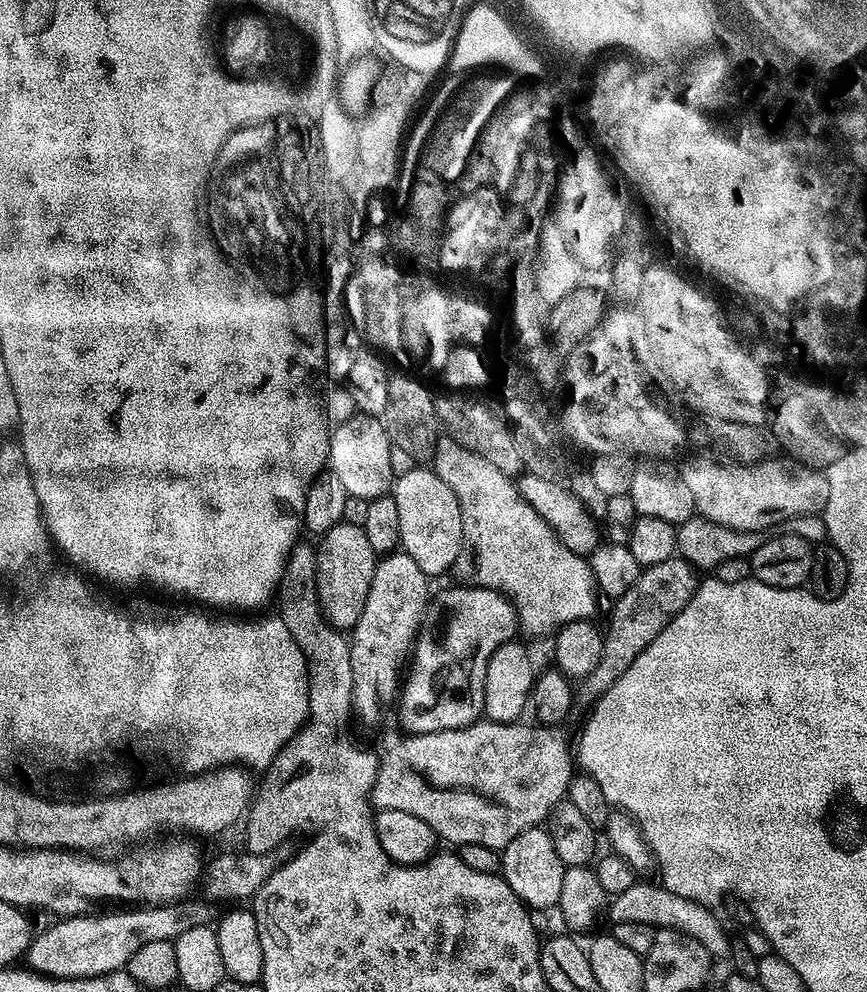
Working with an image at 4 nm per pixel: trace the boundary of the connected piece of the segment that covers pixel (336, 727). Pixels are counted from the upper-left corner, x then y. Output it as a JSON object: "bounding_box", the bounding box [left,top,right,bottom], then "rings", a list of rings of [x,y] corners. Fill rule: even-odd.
{"bounding_box":[246,543,378,852],"rings":[[[297,543],[288,559],[288,567],[284,573],[282,585],[278,590],[281,600],[279,619],[283,620],[286,630],[298,642],[305,660],[308,661],[308,718],[292,737],[285,742],[282,750],[267,765],[264,781],[259,781],[254,792],[254,799],[246,813],[248,824],[249,852],[268,852],[276,848],[282,841],[289,839],[295,828],[304,828],[308,824],[308,816],[316,816],[324,812],[325,821],[331,822],[346,810],[358,810],[369,803],[372,787],[376,781],[378,767],[377,753],[368,752],[365,756],[351,756],[352,740],[348,737],[348,719],[353,719],[351,692],[354,690],[354,670],[350,670],[349,637],[341,629],[335,628],[320,609],[320,599],[316,589],[316,550],[310,543]],[[328,684],[344,684],[344,692],[340,688],[331,688]]]}

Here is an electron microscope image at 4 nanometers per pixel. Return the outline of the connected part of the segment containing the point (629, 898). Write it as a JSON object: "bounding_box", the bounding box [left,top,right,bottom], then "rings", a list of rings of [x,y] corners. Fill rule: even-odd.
{"bounding_box":[606,882,730,958],"rings":[[[637,882],[630,886],[630,890],[622,890],[622,894],[611,897],[606,908],[606,916],[612,924],[622,922],[638,922],[648,924],[654,930],[657,928],[676,928],[682,934],[694,938],[694,942],[702,942],[713,958],[722,958],[729,955],[730,936],[724,933],[720,920],[715,916],[713,909],[707,904],[700,903],[699,899],[691,896],[679,896],[666,890],[659,883],[643,884]]]}

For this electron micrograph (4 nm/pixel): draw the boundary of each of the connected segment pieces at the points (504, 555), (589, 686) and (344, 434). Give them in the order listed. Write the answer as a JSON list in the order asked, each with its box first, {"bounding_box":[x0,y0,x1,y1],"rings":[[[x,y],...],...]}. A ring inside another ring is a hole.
[{"bounding_box":[434,438,596,636],"rings":[[[451,438],[441,439],[436,446],[434,471],[458,498],[458,506],[462,510],[462,534],[464,535],[463,559],[472,565],[468,568],[468,576],[477,588],[489,588],[502,593],[512,602],[516,610],[516,618],[521,629],[524,628],[532,636],[544,636],[555,633],[565,624],[573,624],[575,620],[592,620],[596,612],[596,577],[592,575],[591,563],[585,557],[574,554],[554,534],[554,530],[522,498],[517,481],[511,476],[502,474],[498,466],[486,462],[482,454],[478,454],[466,444],[460,444]]]},{"bounding_box":[574,554,698,710],"rings":[[[677,554],[666,558],[666,562],[658,562],[654,566],[643,569],[640,577],[636,580],[636,586],[626,590],[626,594],[615,597],[612,613],[608,616],[608,628],[603,629],[604,653],[602,658],[598,658],[598,666],[590,670],[584,679],[579,681],[574,694],[574,704],[577,709],[583,710],[591,708],[630,670],[630,662],[662,634],[662,630],[669,624],[675,616],[682,611],[694,598],[696,585],[698,583],[697,569],[691,564],[687,564],[682,557]]]},{"bounding_box":[328,414,394,500],"rings":[[[357,414],[346,422],[335,425],[332,428],[330,438],[330,454],[328,464],[342,486],[346,486],[348,495],[357,496],[363,500],[377,500],[379,496],[389,495],[394,483],[394,477],[390,470],[390,450],[393,441],[386,431],[383,419]]]}]

